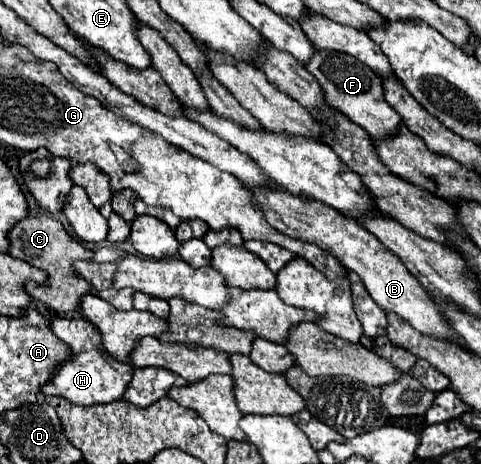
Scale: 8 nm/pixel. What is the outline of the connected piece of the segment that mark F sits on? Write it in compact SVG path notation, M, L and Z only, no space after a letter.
M316 50L312 60L306 64L306 70L316 76L320 82L326 102L334 106L338 112L348 116L352 122L360 124L372 140L386 140L390 136L396 136L402 124L400 114L386 102L384 98L384 88L382 88L382 78L376 76L366 64L360 64L356 58L340 52L324 52Z

